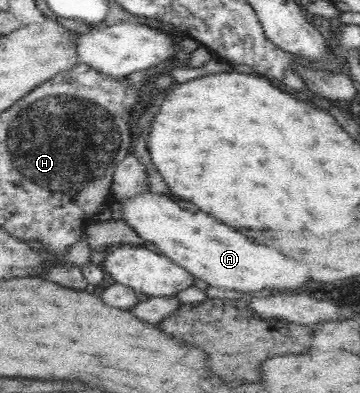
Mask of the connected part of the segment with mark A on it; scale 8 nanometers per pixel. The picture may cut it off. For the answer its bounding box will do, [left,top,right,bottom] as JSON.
[114,190,308,293]

